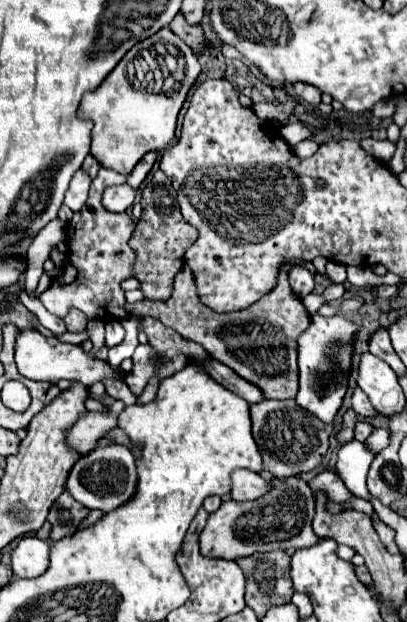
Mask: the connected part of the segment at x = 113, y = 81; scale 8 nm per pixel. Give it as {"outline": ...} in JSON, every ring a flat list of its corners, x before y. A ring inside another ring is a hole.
{"outline":[[168,27,162,28,153,36,137,43,131,48,122,60,117,64,117,70,105,78,103,86,99,90,89,92,81,100,81,118,91,120,93,132,91,132,91,154,93,158,109,170,115,170,119,174,131,174,137,162,143,158,143,154,151,150,165,150,171,140,175,138,175,128,177,128,177,116,179,110,183,108,183,102,187,98,189,88,195,84,195,78,199,76,201,66,195,56,195,52,181,40,177,38],[158,41,175,44,181,54,185,56,187,68,185,68,185,78,183,86,179,92,173,94,149,94,145,90,133,90,133,86,127,80,127,64,136,57,136,52,149,49]]}

